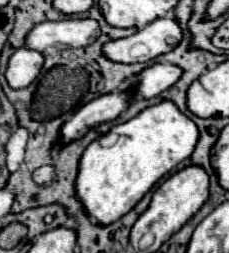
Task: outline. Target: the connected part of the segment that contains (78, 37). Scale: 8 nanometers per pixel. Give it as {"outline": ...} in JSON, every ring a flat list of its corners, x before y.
{"outline":[[66,17,60,21,44,21,30,31,30,37,26,37,26,47,38,51,44,51,48,45,58,49,88,47,100,37,100,33,102,31,96,19]]}

